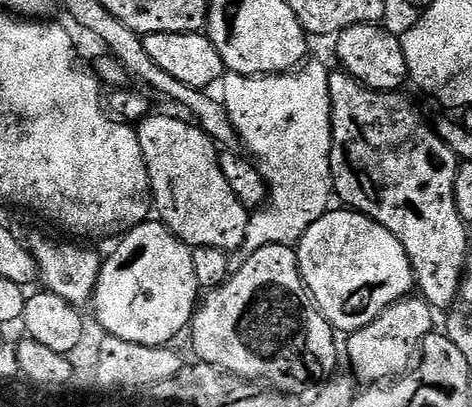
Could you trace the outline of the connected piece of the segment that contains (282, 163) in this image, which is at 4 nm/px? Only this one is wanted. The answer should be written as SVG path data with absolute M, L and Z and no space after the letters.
M311 61L288 73L239 75L226 72L219 82L221 102L227 107L227 115L231 115L231 123L237 131L240 142L246 145L244 148L255 158L261 177L267 186L267 200L250 216L243 243L237 250L229 253L228 271L231 275L239 271L243 263L263 246L296 246L307 231L307 227L311 227L311 223L315 223L325 213L330 212L329 197L331 201L334 196L329 162L333 138L333 99L329 82L331 69L330 66Z

